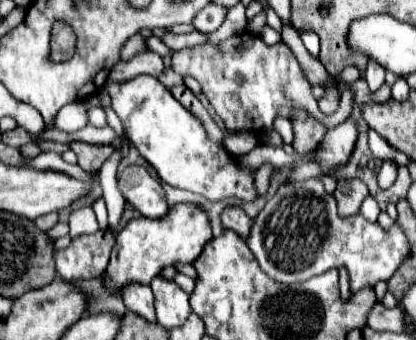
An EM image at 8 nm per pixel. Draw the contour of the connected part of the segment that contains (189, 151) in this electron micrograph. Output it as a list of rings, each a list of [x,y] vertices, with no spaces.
[[[138,75],[126,83],[106,83],[106,89],[112,97],[112,109],[124,125],[126,137],[156,169],[164,183],[200,193],[210,201],[222,197],[252,201],[256,197],[252,183],[254,171],[232,159],[222,145],[208,141],[202,123],[188,109],[184,109],[174,99],[170,89],[164,87],[156,77]]]

